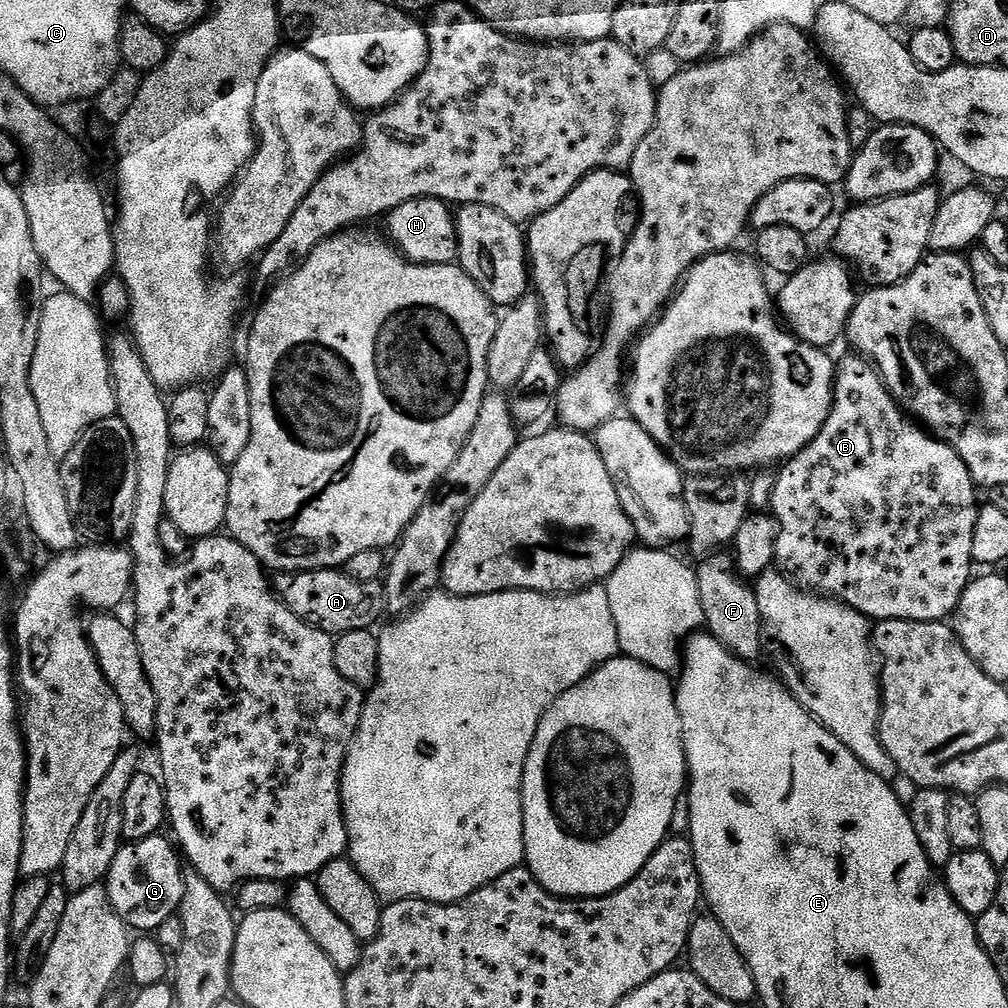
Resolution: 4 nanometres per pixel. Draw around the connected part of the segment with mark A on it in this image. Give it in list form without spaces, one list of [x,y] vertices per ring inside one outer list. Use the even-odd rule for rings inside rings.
[[[319,568],[313,572],[277,575],[274,580],[274,591],[290,611],[298,614],[298,618],[302,618],[308,624],[313,624],[315,628],[321,628],[323,632],[332,633],[333,637],[342,636],[344,633],[354,630],[375,629],[380,615],[383,617],[386,612],[383,583],[358,582],[353,576],[348,575],[347,571],[335,568]]]

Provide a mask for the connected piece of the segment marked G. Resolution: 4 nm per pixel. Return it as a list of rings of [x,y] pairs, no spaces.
[[[157,834],[121,845],[104,880],[115,912],[129,929],[142,934],[154,932],[166,918],[175,915],[185,896],[185,871],[180,868],[179,853],[163,836]]]

